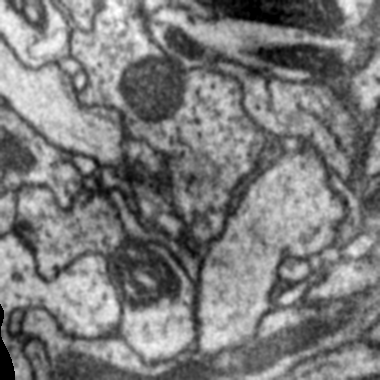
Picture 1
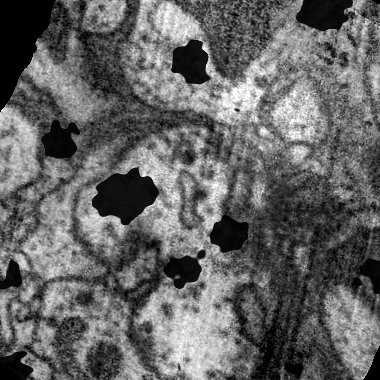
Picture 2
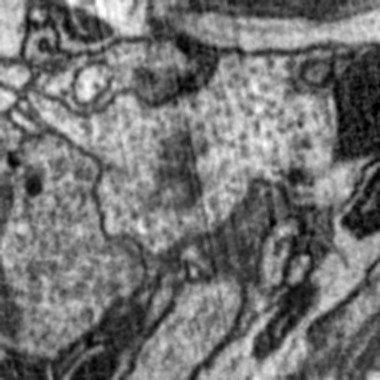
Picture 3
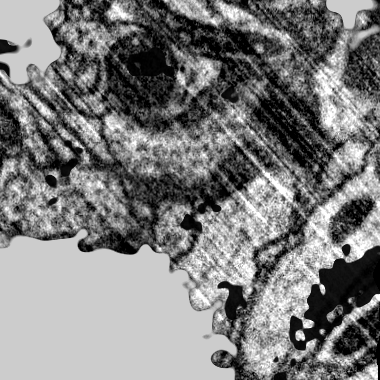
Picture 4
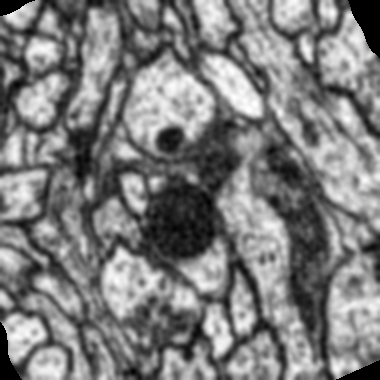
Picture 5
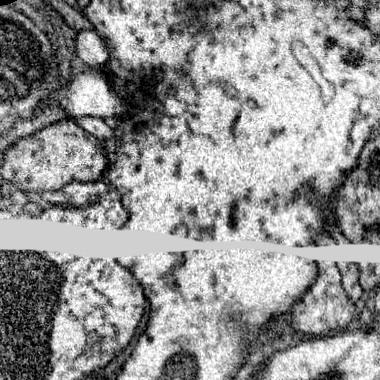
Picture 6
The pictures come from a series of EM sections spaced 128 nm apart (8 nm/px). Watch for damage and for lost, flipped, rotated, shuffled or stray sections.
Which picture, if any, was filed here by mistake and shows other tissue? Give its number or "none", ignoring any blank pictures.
5

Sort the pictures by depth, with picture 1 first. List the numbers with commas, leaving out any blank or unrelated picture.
1, 4, 3, 2, 6

